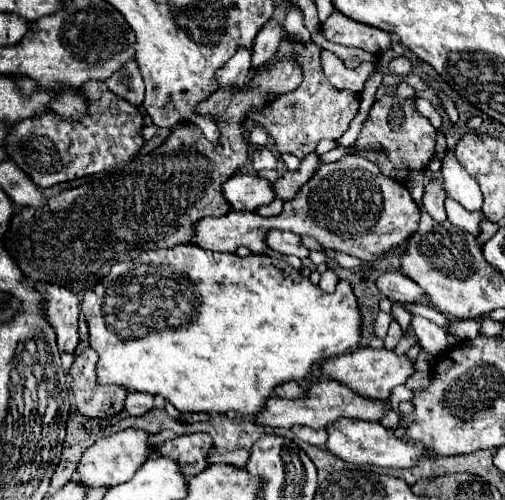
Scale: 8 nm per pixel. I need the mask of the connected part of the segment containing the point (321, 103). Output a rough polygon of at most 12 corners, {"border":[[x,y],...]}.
{"border":[[286,39],[302,85],[250,115],[302,159],[342,137],[360,101],[328,83],[320,45]]}

